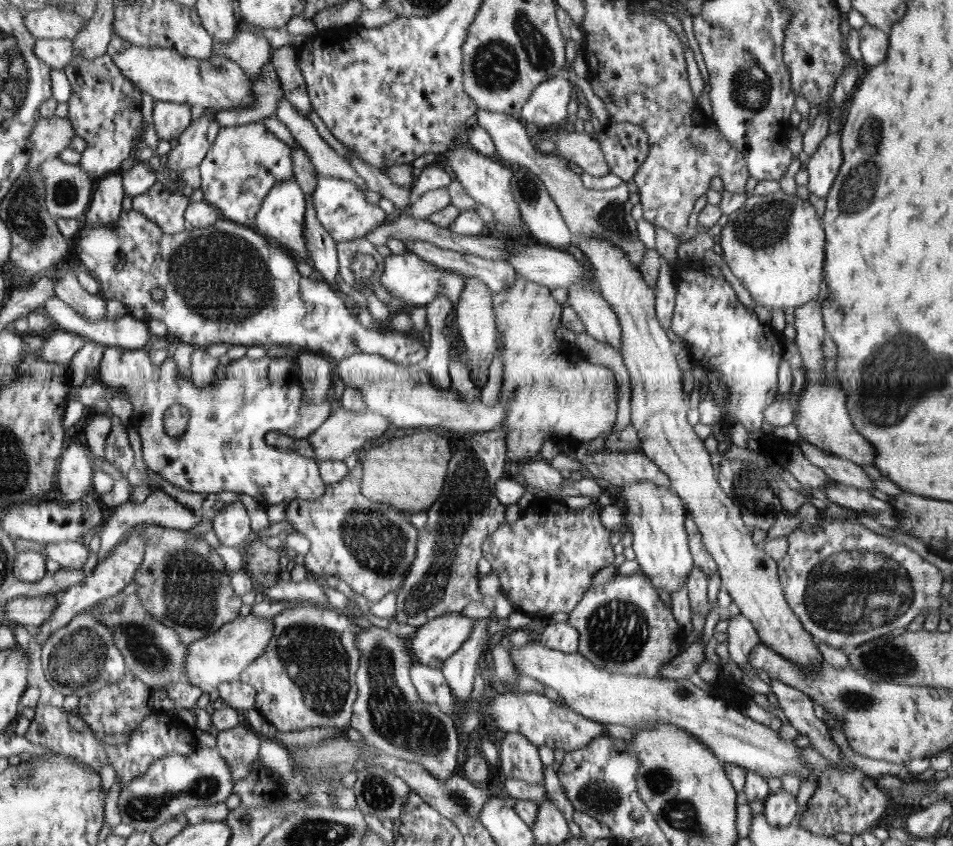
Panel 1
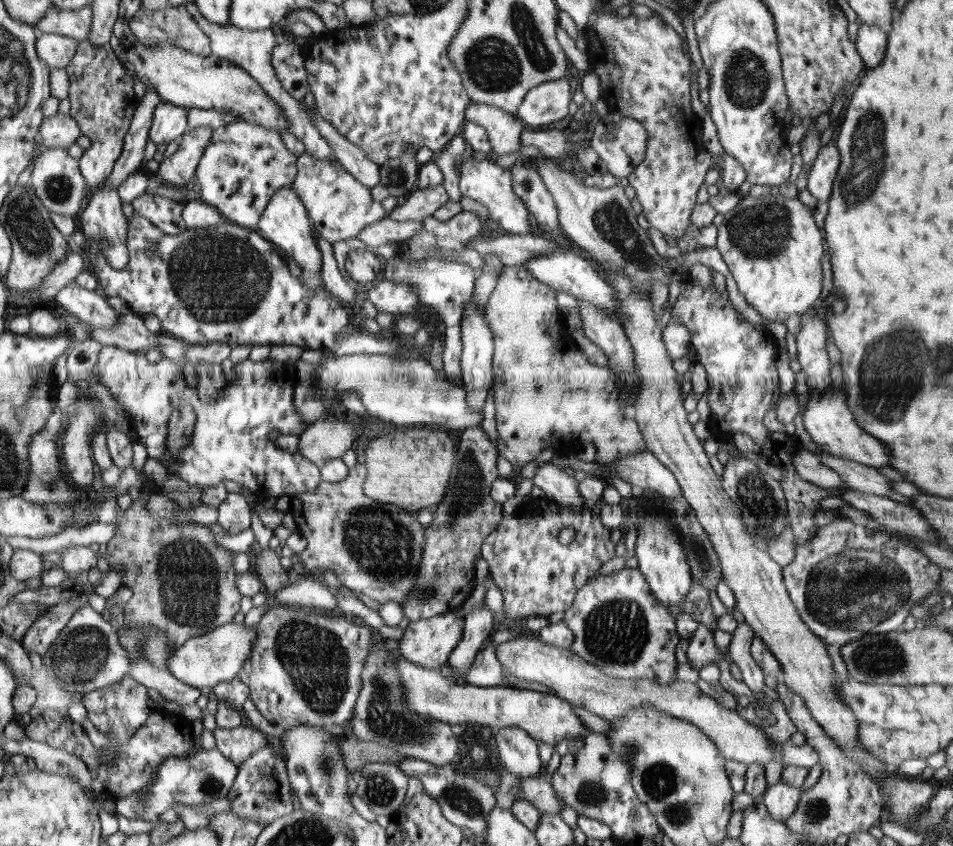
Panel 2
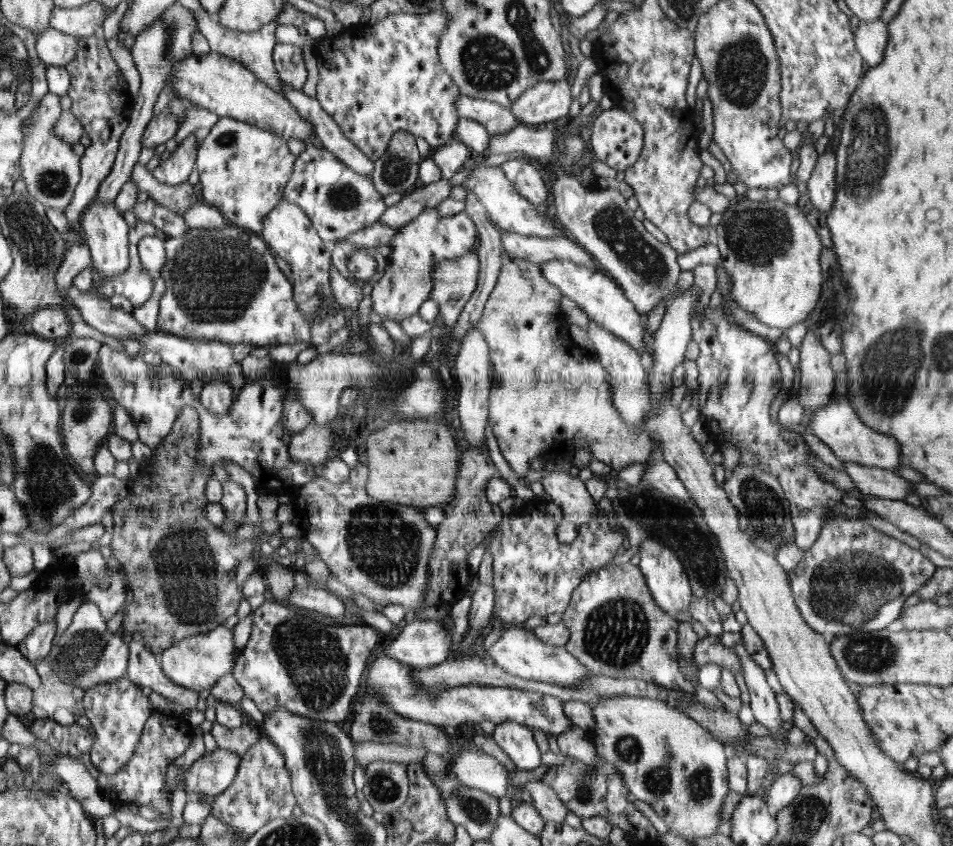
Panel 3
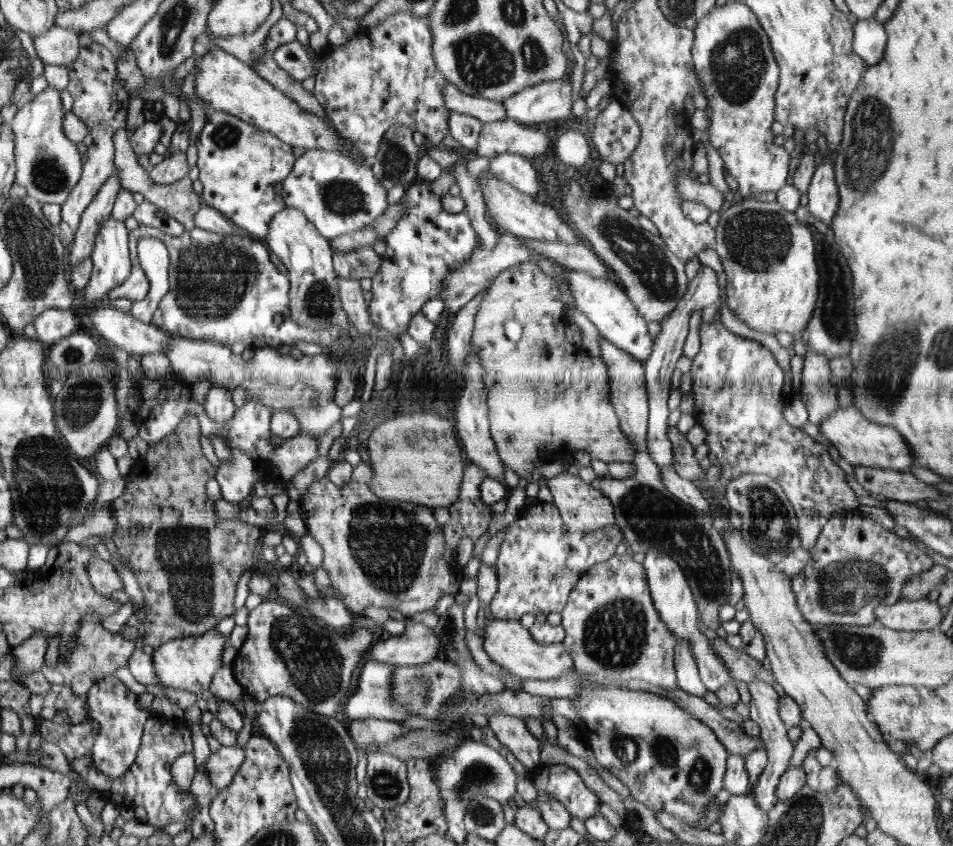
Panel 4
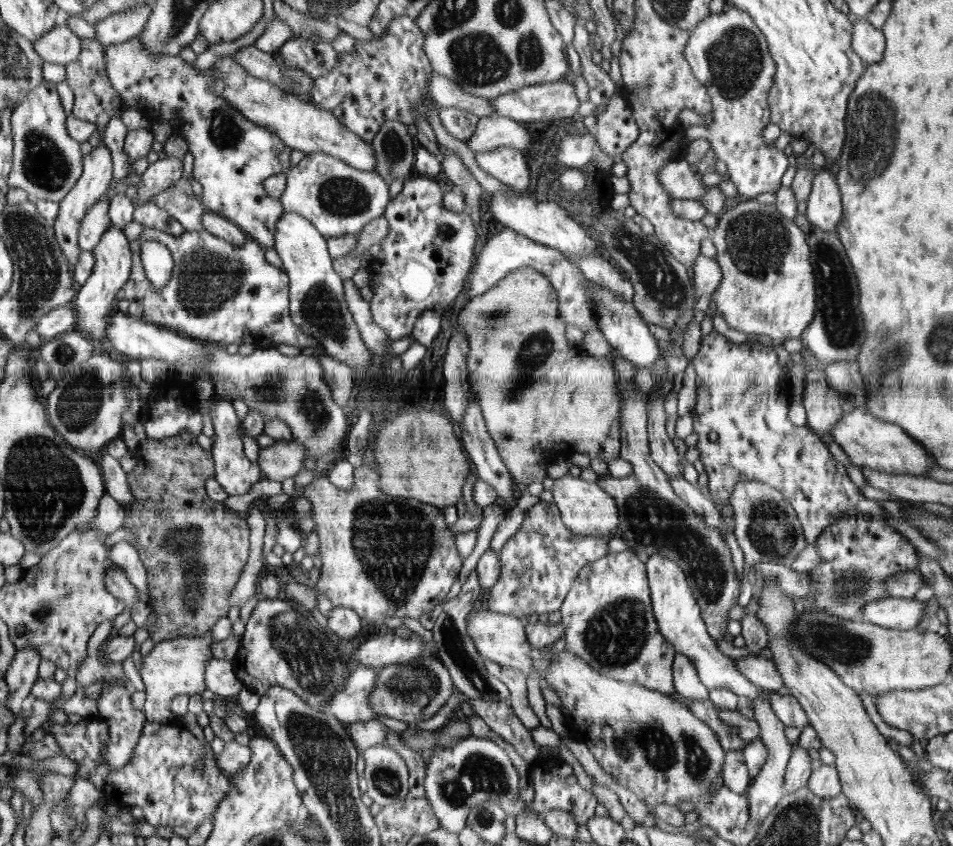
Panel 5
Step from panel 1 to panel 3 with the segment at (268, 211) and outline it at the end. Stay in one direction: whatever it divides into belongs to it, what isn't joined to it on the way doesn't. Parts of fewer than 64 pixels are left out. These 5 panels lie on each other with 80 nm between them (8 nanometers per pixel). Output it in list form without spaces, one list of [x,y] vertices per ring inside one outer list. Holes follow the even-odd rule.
[[[282,198],[272,213],[266,215],[261,237],[270,248],[290,264],[292,280],[295,284],[294,299],[300,304],[301,312],[311,316],[325,316],[330,308],[339,308],[330,280],[332,254],[324,246],[314,228],[313,221],[306,216],[301,206]]]

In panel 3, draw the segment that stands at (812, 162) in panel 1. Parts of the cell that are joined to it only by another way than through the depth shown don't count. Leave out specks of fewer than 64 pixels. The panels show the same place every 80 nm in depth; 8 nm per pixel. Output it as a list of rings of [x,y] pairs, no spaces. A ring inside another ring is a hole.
[[[829,147],[823,155],[817,158],[811,177],[806,182],[808,185],[807,194],[810,195],[814,211],[820,210],[820,212],[828,215],[828,212],[832,209],[836,189],[835,172],[835,153]]]

